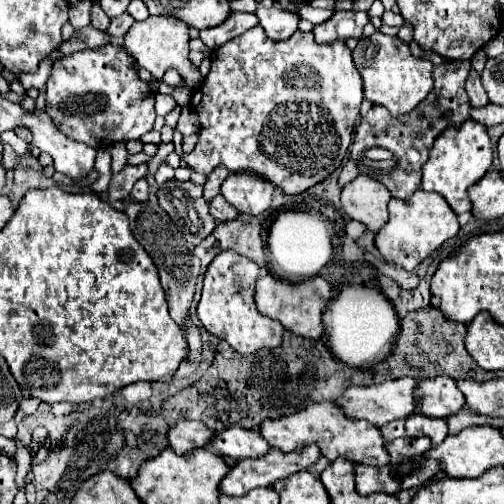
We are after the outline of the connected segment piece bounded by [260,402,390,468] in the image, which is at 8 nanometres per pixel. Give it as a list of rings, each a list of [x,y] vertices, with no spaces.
[[[310,404],[300,412],[294,412],[284,418],[276,420],[266,420],[262,422],[262,438],[272,446],[282,452],[292,452],[296,448],[304,448],[310,444],[318,444],[322,450],[322,456],[328,460],[334,460],[338,456],[344,456],[348,460],[368,464],[368,466],[384,466],[388,464],[390,456],[384,446],[384,438],[380,428],[368,424],[366,420],[352,420],[342,414],[340,408],[334,408],[334,404]]]

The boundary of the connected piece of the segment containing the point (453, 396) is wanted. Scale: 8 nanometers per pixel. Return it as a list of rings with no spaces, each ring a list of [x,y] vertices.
[[[448,376],[420,378],[416,384],[416,400],[420,400],[420,414],[430,418],[448,418],[464,406],[464,396],[456,388],[456,380]]]

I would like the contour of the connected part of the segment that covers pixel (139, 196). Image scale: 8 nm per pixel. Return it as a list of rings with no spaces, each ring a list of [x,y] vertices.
[[[140,178],[134,184],[134,188],[130,192],[130,200],[136,200],[136,202],[146,202],[148,200],[148,182],[146,182],[146,178]]]

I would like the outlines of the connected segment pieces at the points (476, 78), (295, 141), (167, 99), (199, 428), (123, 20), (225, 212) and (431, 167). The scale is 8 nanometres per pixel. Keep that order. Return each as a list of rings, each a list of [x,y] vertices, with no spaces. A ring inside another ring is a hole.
[[[470,70],[470,74],[468,74],[466,92],[468,92],[468,98],[470,98],[470,104],[472,104],[472,106],[484,106],[484,104],[488,104],[486,90],[482,88],[482,84],[480,84],[480,74],[478,74],[476,70]]]
[[[254,26],[214,50],[210,74],[192,92],[190,100],[200,118],[198,144],[190,154],[182,154],[182,158],[204,176],[222,162],[230,172],[254,170],[280,186],[284,194],[300,194],[342,166],[362,98],[362,80],[344,42],[318,44],[312,32],[294,32],[288,40],[274,42],[264,34],[262,26]]]
[[[158,94],[156,96],[156,114],[158,116],[170,114],[176,106],[178,106],[178,102],[172,96],[168,96],[168,94]]]
[[[180,420],[176,426],[172,426],[168,430],[168,446],[176,452],[176,454],[190,454],[196,448],[202,448],[210,442],[212,438],[212,430],[208,430],[202,422],[194,422],[194,420]]]
[[[124,12],[124,14],[120,14],[120,16],[116,16],[112,20],[112,24],[110,24],[110,28],[106,32],[108,32],[110,38],[122,38],[132,24],[134,24],[134,18],[128,12]]]
[[[216,196],[212,202],[210,202],[210,214],[218,220],[218,222],[224,222],[224,220],[234,220],[238,216],[236,208],[232,208],[228,204],[228,200],[224,200],[224,196]]]
[[[466,120],[464,124],[460,124],[460,128],[448,126],[436,138],[430,158],[422,166],[422,190],[442,194],[456,214],[468,212],[470,200],[466,196],[466,190],[488,172],[490,164],[492,164],[492,144],[482,124],[476,124],[474,120]]]

